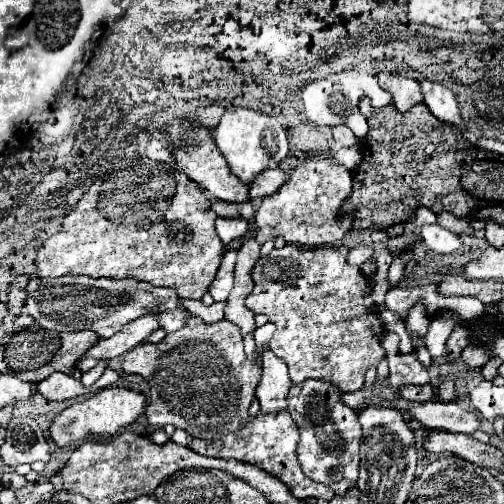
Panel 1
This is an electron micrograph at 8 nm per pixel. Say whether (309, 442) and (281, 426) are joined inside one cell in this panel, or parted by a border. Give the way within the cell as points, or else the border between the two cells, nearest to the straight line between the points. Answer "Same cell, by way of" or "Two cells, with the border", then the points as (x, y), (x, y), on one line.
Two cells, with the border (288, 409), (292, 420), (299, 428), (299, 442), (296, 454), (300, 468), (314, 482), (329, 486), (335, 492), (335, 495)

